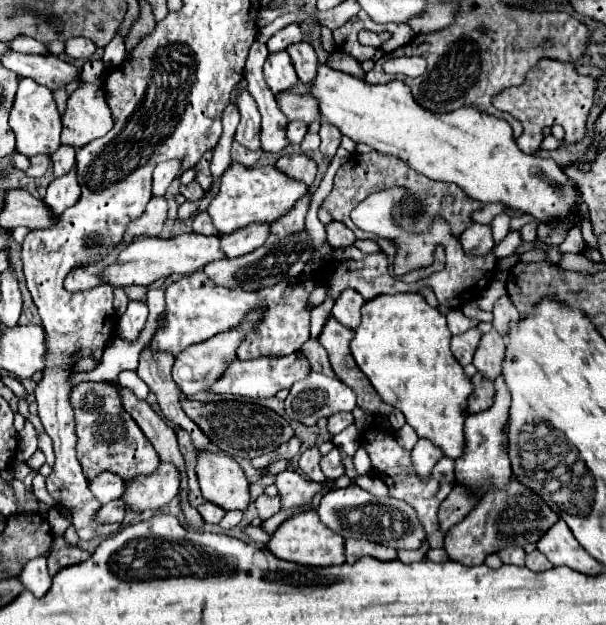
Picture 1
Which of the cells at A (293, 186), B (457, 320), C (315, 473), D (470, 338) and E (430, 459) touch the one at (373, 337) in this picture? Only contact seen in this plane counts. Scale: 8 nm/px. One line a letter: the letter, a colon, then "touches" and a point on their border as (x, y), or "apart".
A: apart
B: touches (447, 326)
C: apart
D: touches (453, 354)
E: touches (433, 444)

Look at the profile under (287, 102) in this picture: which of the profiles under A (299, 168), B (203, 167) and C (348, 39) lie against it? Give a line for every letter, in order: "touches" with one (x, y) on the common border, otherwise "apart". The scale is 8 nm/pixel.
A: apart
B: apart
C: apart

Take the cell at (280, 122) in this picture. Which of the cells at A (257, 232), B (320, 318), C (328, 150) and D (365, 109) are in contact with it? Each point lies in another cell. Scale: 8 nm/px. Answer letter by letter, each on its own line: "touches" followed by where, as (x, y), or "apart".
A: apart
B: apart
C: apart
D: apart

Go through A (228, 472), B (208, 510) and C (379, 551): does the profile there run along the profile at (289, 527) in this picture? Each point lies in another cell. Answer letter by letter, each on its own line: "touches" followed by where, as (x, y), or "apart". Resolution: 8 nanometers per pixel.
A: apart
B: apart
C: touches (344, 551)

